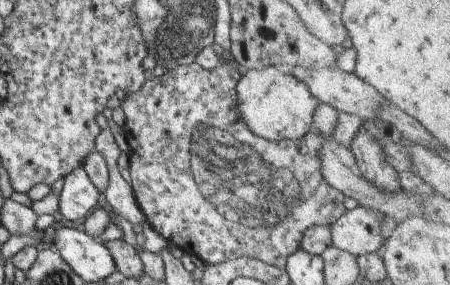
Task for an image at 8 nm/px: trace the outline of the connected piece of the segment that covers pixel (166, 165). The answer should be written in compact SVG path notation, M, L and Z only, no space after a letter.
M231 60L222 62L218 67L211 70L200 67L194 61L185 66L176 66L174 69L168 70L163 75L153 77L151 80L145 80L145 83L142 83L138 91L130 91L130 95L119 105L122 108L122 112L124 112L122 129L124 139L126 144L128 144L127 169L130 174L130 189L138 209L144 215L145 221L150 224L150 227L163 239L166 239L167 244L180 246L184 253L190 256L195 255L206 265L224 263L225 260L234 260L250 255L250 259L258 259L264 264L275 266L276 268L285 268L285 260L294 251L297 251L297 245L300 244L301 236L304 235L304 231L308 227L330 225L345 213L344 196L340 191L333 189L321 176L320 163L318 163L318 149L322 145L322 139L320 139L322 135L317 131L311 129L300 139L281 142L264 140L248 131L244 121L240 119L240 113L238 113L236 101L234 101L235 86L241 76L236 68L237 65Z

